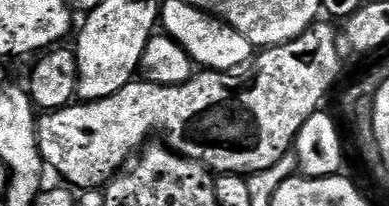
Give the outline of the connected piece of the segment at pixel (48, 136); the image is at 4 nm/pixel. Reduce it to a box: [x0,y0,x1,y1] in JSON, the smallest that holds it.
[36,22,340,190]

